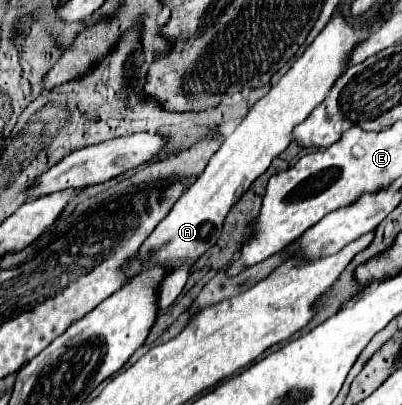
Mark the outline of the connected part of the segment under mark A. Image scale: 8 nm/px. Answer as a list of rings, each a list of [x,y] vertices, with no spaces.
[[[333,16],[329,24],[321,30],[321,34],[313,40],[313,44],[293,60],[289,72],[271,88],[267,96],[263,96],[241,120],[241,124],[229,134],[221,148],[213,154],[205,170],[199,174],[199,178],[183,192],[183,196],[173,204],[171,212],[157,224],[155,232],[143,242],[143,246],[133,254],[127,264],[121,268],[123,274],[137,270],[141,264],[141,270],[135,276],[125,278],[125,284],[131,284],[133,278],[141,276],[149,268],[161,266],[167,270],[165,278],[157,292],[157,302],[160,309],[166,309],[175,302],[189,278],[189,272],[197,258],[205,254],[221,236],[225,216],[233,208],[235,202],[241,200],[241,196],[247,192],[247,188],[259,178],[271,164],[273,158],[277,158],[291,142],[291,130],[301,124],[321,100],[329,94],[333,82],[341,76],[345,70],[345,58],[353,50],[357,42],[367,38],[369,26],[351,26],[341,16]]]

